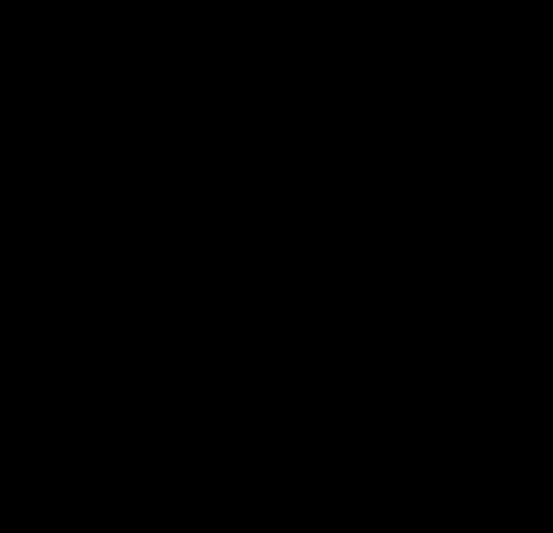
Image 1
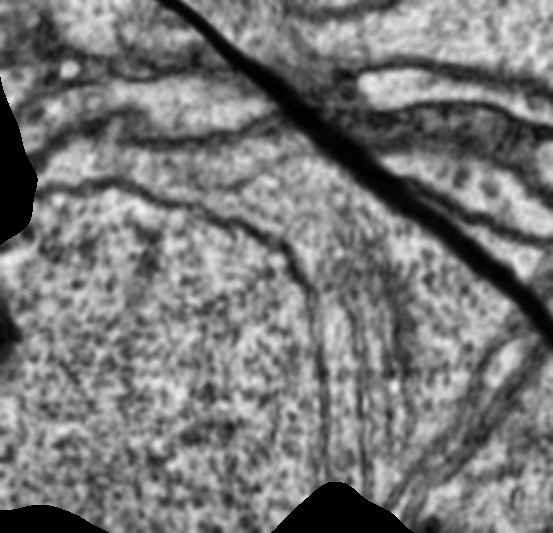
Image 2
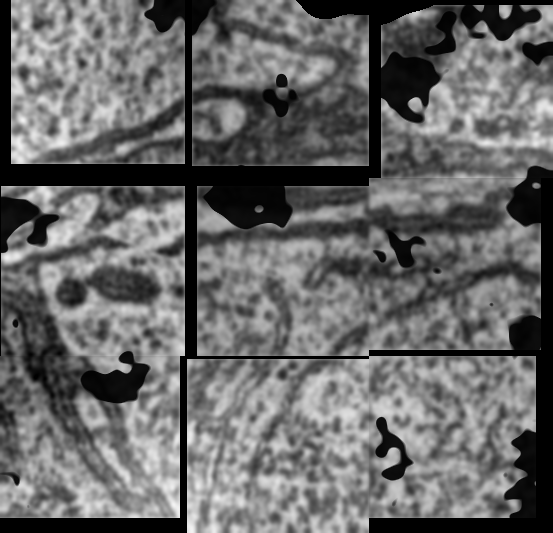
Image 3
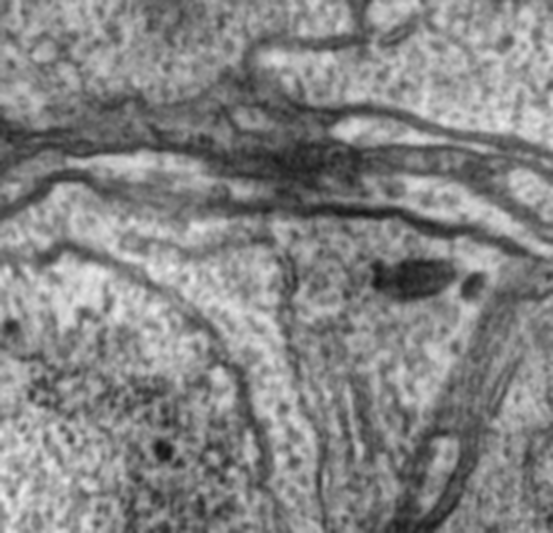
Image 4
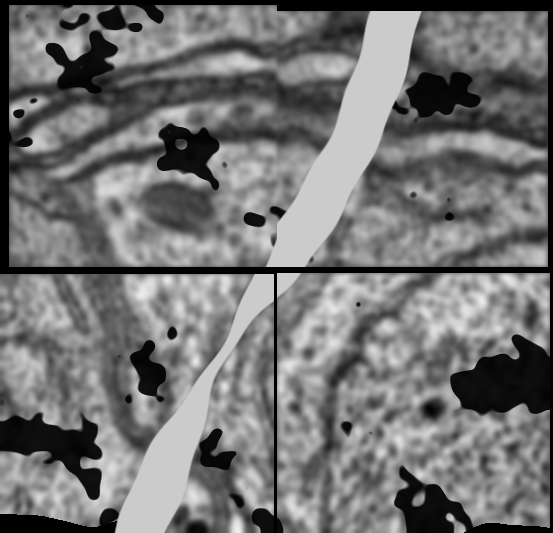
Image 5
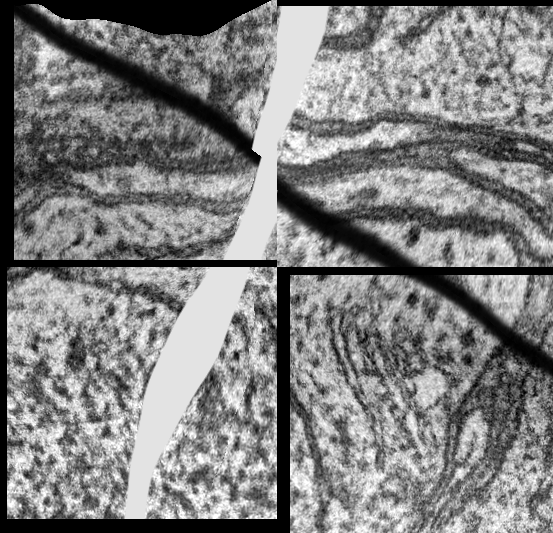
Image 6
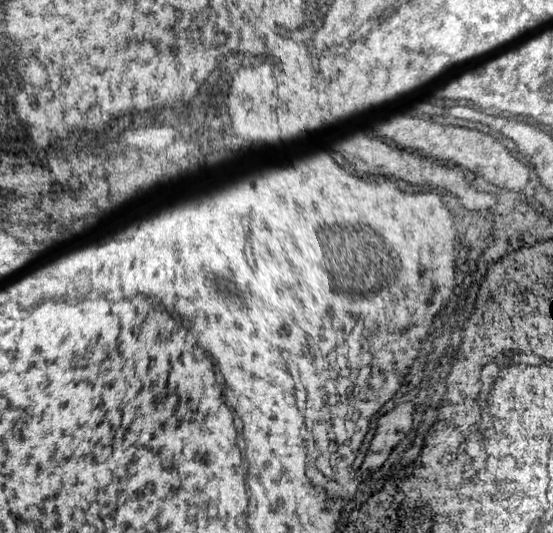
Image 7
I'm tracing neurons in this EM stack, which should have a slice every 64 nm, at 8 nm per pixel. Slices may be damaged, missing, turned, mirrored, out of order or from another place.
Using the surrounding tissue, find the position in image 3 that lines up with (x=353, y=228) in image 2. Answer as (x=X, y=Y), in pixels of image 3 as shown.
(x=278, y=331)

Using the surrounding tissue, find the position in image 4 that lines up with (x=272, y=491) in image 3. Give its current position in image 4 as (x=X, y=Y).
(x=247, y=503)

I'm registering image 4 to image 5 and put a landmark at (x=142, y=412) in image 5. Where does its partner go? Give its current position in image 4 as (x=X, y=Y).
(x=427, y=493)

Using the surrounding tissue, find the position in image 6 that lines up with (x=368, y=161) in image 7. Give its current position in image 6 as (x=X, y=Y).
(x=444, y=207)

